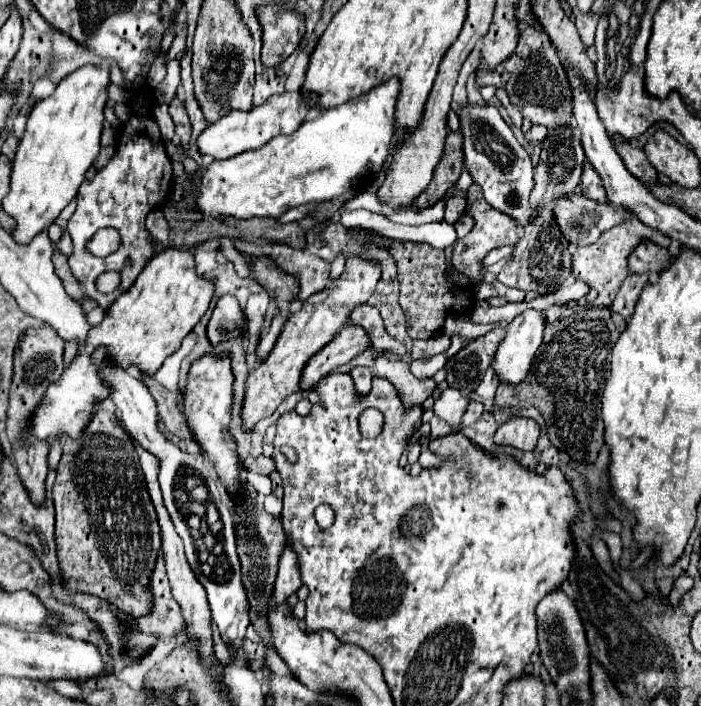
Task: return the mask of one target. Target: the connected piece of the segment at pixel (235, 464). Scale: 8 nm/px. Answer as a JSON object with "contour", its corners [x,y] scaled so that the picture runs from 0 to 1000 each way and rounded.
{"contour":[[[292,503],[281,508],[270,525],[267,554],[261,559],[261,585],[278,610],[278,622],[287,633],[287,642],[304,656],[315,687],[332,698],[341,690],[341,647],[335,642],[335,627],[324,613],[324,599],[330,593],[330,548],[332,548],[332,528],[327,508],[307,508]]]}

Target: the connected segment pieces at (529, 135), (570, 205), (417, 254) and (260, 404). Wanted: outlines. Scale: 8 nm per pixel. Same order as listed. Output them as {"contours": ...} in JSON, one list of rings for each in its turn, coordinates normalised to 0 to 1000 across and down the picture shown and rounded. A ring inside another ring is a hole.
{"contours":[[[[760,177],[760,180],[749,188],[749,197],[752,197],[757,205],[772,205],[777,194],[780,194],[780,183],[777,183],[775,177]]],[[[812,273],[792,288],[789,307],[812,344],[843,347],[860,327],[897,307],[897,302],[889,299],[889,293],[872,288],[843,288],[843,282],[832,276]]],[[[549,341],[544,350],[558,358],[569,381],[569,432],[581,449],[581,475],[586,480],[612,480],[632,466],[638,446],[669,446],[675,441],[675,407],[658,407],[638,390],[632,353],[586,341]]],[[[498,364],[492,373],[489,390],[472,398],[472,404],[461,409],[455,418],[444,418],[444,424],[432,429],[432,438],[424,441],[407,458],[381,511],[375,511],[367,523],[355,525],[355,534],[350,540],[350,565],[347,565],[347,579],[344,579],[347,610],[361,610],[367,596],[389,588],[389,582],[398,576],[398,571],[409,559],[429,557],[427,531],[438,508],[444,508],[449,497],[455,497],[461,489],[466,489],[475,480],[478,469],[489,463],[492,452],[509,432],[515,432],[518,426],[529,421],[529,412],[535,412],[538,398],[541,398],[541,375],[526,373],[515,364]]]]}

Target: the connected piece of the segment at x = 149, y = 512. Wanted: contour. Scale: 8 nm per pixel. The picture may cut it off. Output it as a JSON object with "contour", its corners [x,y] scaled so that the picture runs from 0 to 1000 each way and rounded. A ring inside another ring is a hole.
{"contour":[[[158,565],[144,571],[136,593],[130,593],[124,610],[118,610],[113,622],[90,622],[90,647],[81,659],[76,710],[78,769],[90,829],[110,840],[144,846],[184,871],[213,871],[218,863],[218,840],[213,834],[213,826],[230,778],[230,755],[218,712],[207,690],[207,676],[193,630],[187,619],[175,610]]]}

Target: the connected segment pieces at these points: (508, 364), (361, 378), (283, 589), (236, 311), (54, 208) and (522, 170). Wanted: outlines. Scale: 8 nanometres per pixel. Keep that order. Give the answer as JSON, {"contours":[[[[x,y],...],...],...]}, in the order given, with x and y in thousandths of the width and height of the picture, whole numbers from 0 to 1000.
{"contours":[[[[763,438],[738,446],[726,460],[718,483],[703,503],[703,528],[712,542],[740,545],[755,531],[763,497],[775,483],[777,449]]],[[[501,523],[504,545],[512,559],[521,559],[529,554],[529,525],[526,523]]],[[[409,769],[398,795],[398,814],[392,823],[392,843],[389,843],[392,854],[404,857],[418,840],[427,837],[427,831],[429,831],[429,820],[427,820],[424,792],[421,792],[421,783],[415,780],[415,772]]],[[[315,418],[295,458],[298,486],[310,492],[315,483],[341,477],[347,466],[352,466],[352,460],[350,460],[350,446],[341,426],[332,418]]],[[[136,92],[116,95],[96,112],[90,112],[73,137],[53,143],[47,157],[41,160],[36,188],[19,225],[16,268],[4,282],[4,299],[21,310],[21,322],[16,324],[16,336],[21,339],[21,344],[44,344],[44,339],[56,327],[64,327],[81,310],[87,296],[110,276],[110,268],[118,259],[124,239],[133,234],[141,217],[141,191],[147,186],[147,152],[153,146],[153,118],[155,98],[144,98]]],[[[666,143],[663,152],[652,154],[652,163],[658,174],[655,186],[660,191],[660,237],[675,251],[675,259],[689,268],[700,293],[726,305],[738,319],[752,319],[772,293],[755,285],[760,268],[760,234],[755,217],[743,208],[729,180],[703,149],[675,149]]]]}

